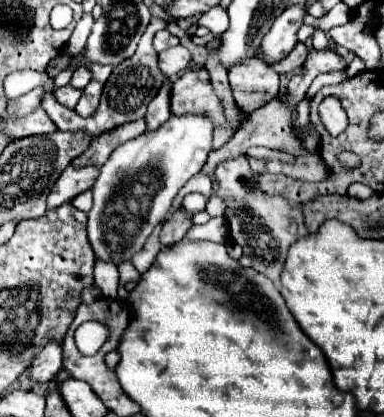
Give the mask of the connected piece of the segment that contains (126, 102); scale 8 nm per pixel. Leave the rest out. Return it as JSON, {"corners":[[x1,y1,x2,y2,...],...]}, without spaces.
{"corners":[[152,17,152,21,148,23,140,43,138,43,138,49,132,57,128,57,126,61,122,61,118,67,114,67,112,75,108,77,106,81,106,87,102,91,102,97,100,97,100,105,98,109,90,115,90,117,80,117,76,111,70,111,70,109,64,109,52,93,46,93,44,99,42,99,42,107,44,111,48,113,48,117,54,121,54,125,60,129,60,131,70,131,70,133,76,133,76,131,84,131,86,135,90,135,92,139,94,137,100,137,102,133,106,131,112,131,124,123,130,123,130,121,138,121,144,117,146,113,146,107,148,103,154,99,154,95,158,93,160,85,164,83,164,75,160,73,158,69,158,55,152,47,152,37,156,31,160,29,166,29,166,21,164,19,156,19]]}

